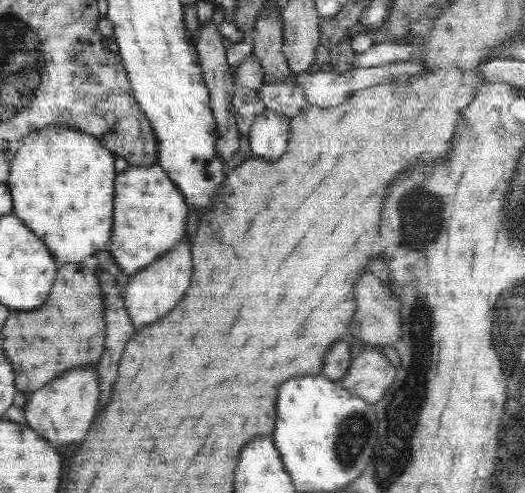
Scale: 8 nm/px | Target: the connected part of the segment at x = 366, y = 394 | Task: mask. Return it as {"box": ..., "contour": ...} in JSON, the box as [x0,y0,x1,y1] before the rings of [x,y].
{"box":[340,348,396,403],"contour":[[[366,348],[357,358],[352,359],[349,370],[343,375],[343,378],[340,378],[340,381],[349,392],[355,393],[363,400],[376,403],[382,399],[382,396],[385,396],[395,377],[396,367],[391,364],[391,361],[383,353]]]}

